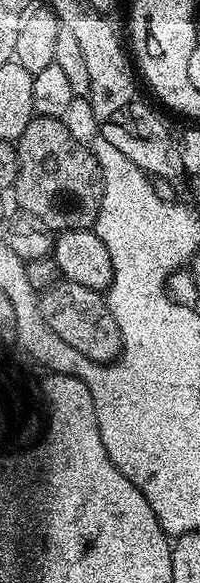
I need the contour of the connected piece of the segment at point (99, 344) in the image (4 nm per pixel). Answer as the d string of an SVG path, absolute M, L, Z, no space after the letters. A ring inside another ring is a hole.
M62 278L40 296L39 302L41 316L45 318L47 325L51 325L51 329L55 329L55 333L59 333L59 337L63 337L67 345L71 345L71 349L79 349L79 353L83 353L85 357L91 357L96 363L114 362L121 354L121 330L102 292L87 289L87 285L75 285L75 281Z

